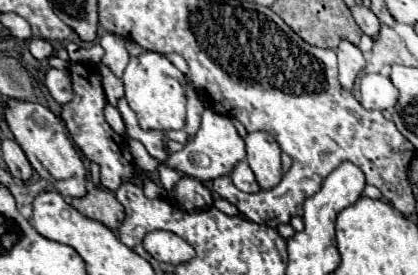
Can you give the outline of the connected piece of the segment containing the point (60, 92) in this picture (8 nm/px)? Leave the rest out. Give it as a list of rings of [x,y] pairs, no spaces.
[[[49,69],[45,75],[45,87],[49,89],[51,97],[63,105],[69,103],[73,99],[73,89],[71,89],[71,79],[67,71],[57,71],[57,69]]]

